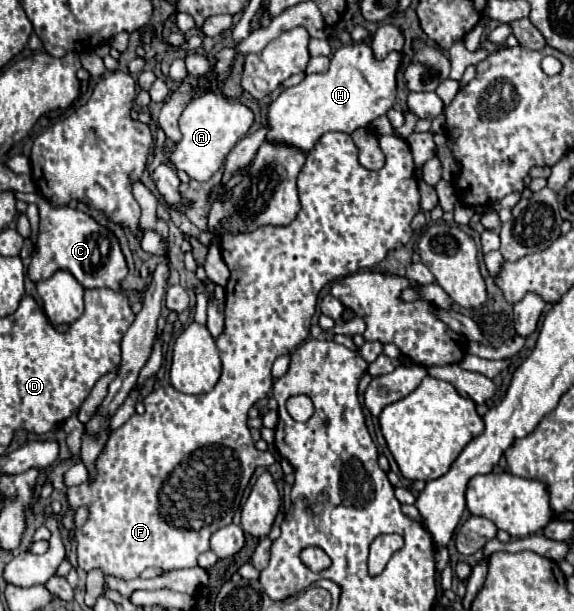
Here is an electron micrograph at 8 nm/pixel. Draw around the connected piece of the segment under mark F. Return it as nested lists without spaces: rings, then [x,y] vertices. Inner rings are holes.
[[[325,133],[307,155],[307,163],[297,177],[301,199],[297,219],[285,227],[261,227],[253,233],[223,235],[219,247],[231,277],[225,287],[225,333],[217,339],[223,363],[221,379],[205,395],[185,395],[171,385],[149,393],[143,401],[145,415],[131,415],[125,425],[111,433],[95,459],[95,479],[67,489],[69,511],[61,517],[61,525],[73,529],[79,541],[81,569],[101,569],[107,575],[129,581],[147,567],[165,571],[195,567],[197,557],[209,551],[209,537],[233,521],[255,469],[275,463],[269,451],[255,449],[247,427],[249,407],[273,387],[271,367],[275,359],[307,339],[317,295],[325,285],[359,269],[373,267],[385,259],[387,251],[403,247],[413,235],[411,219],[419,213],[419,187],[409,145],[393,135],[379,137],[379,145],[387,161],[383,169],[367,171],[357,161],[357,147],[351,135]],[[79,507],[87,507],[89,517],[81,527],[75,527],[75,511]]]

